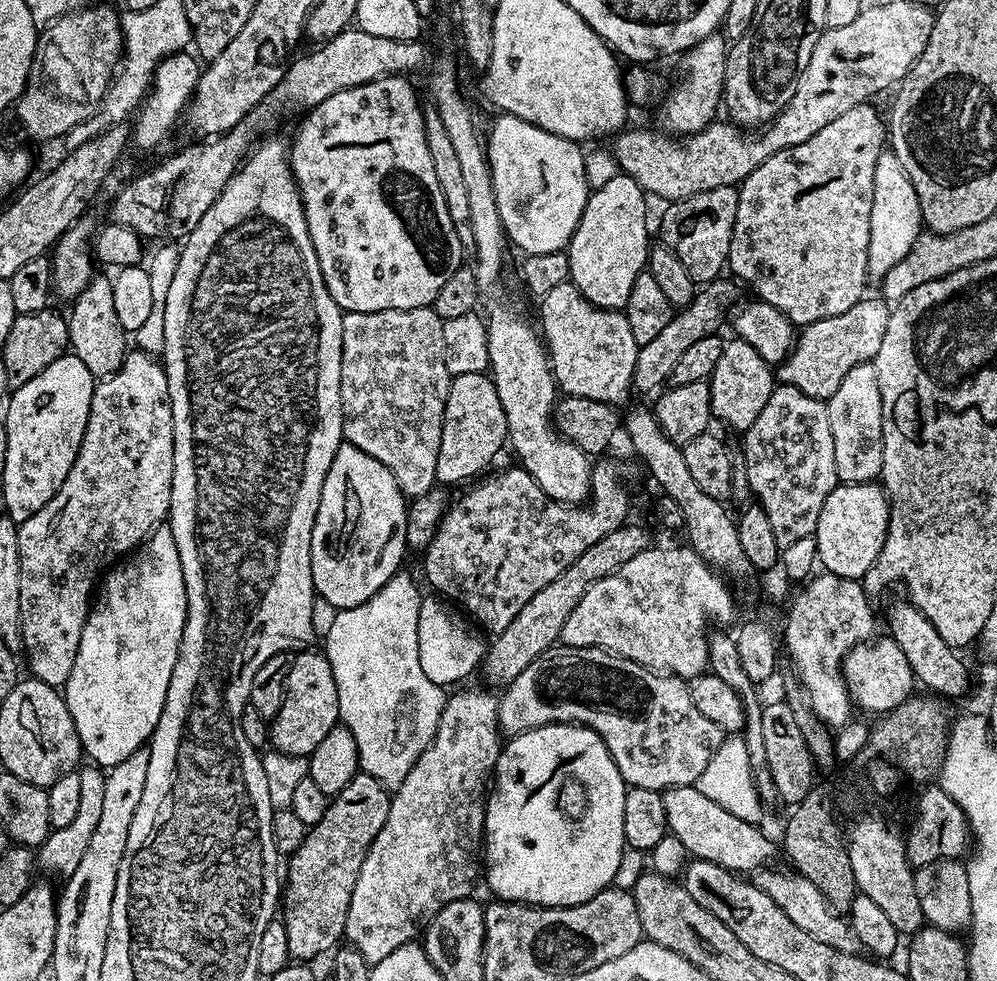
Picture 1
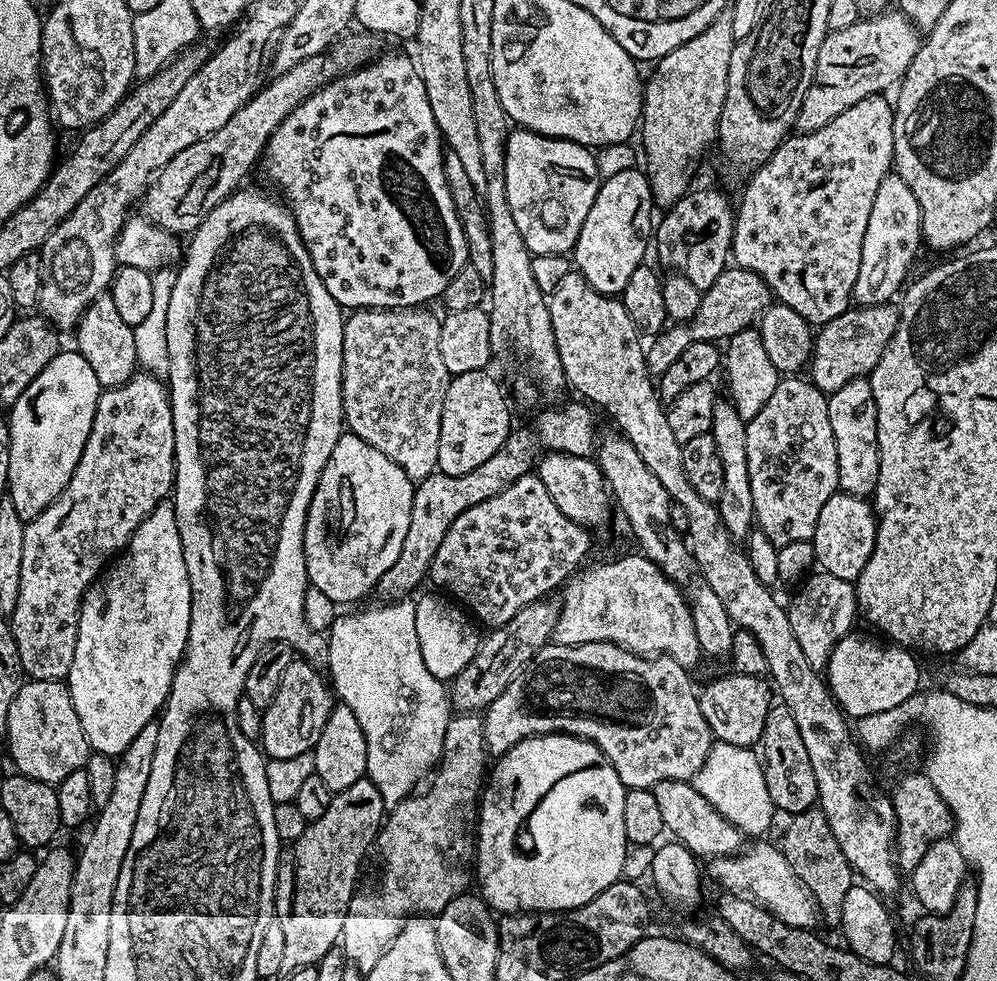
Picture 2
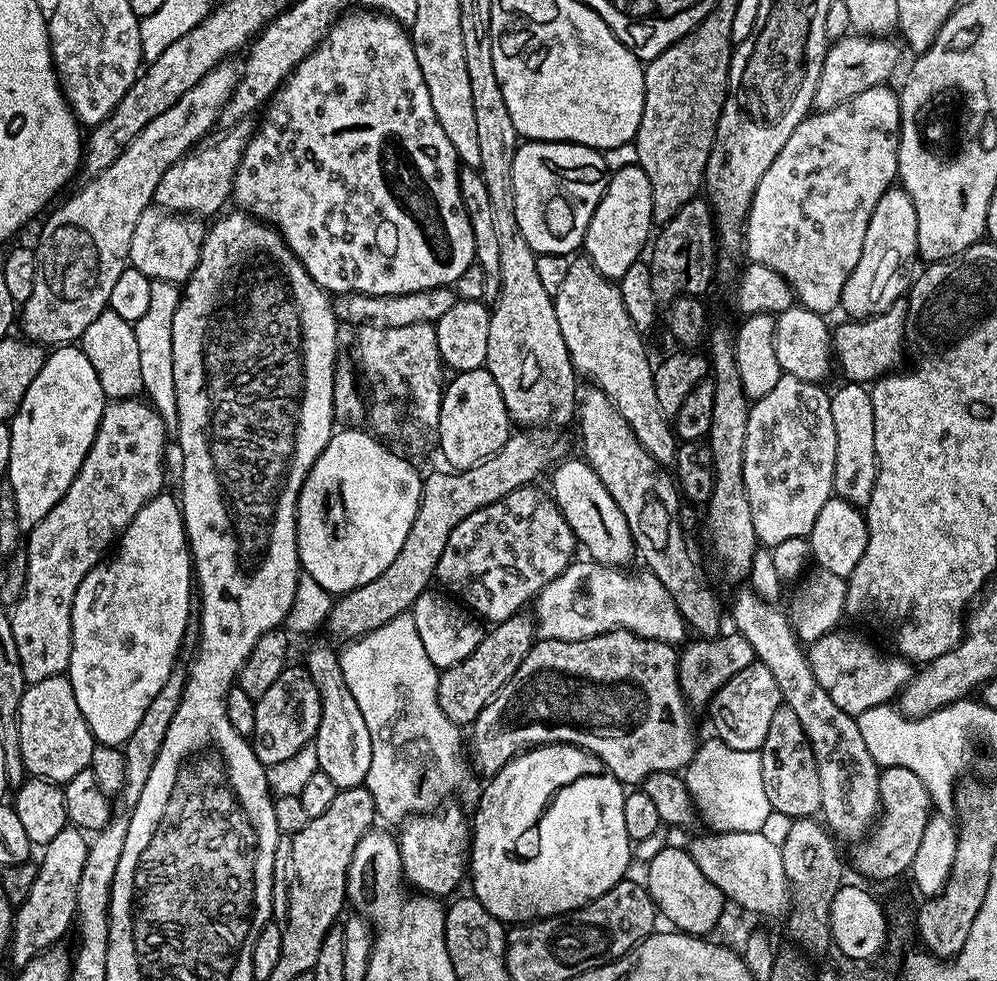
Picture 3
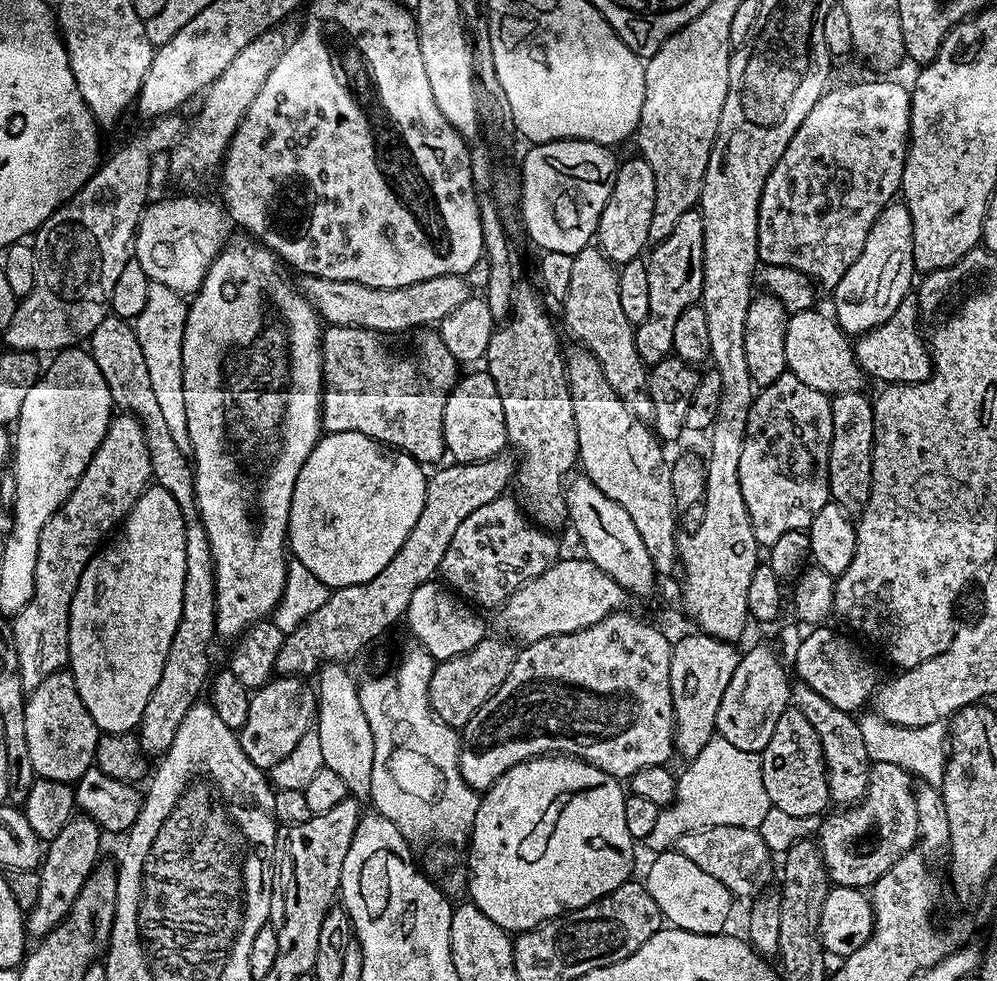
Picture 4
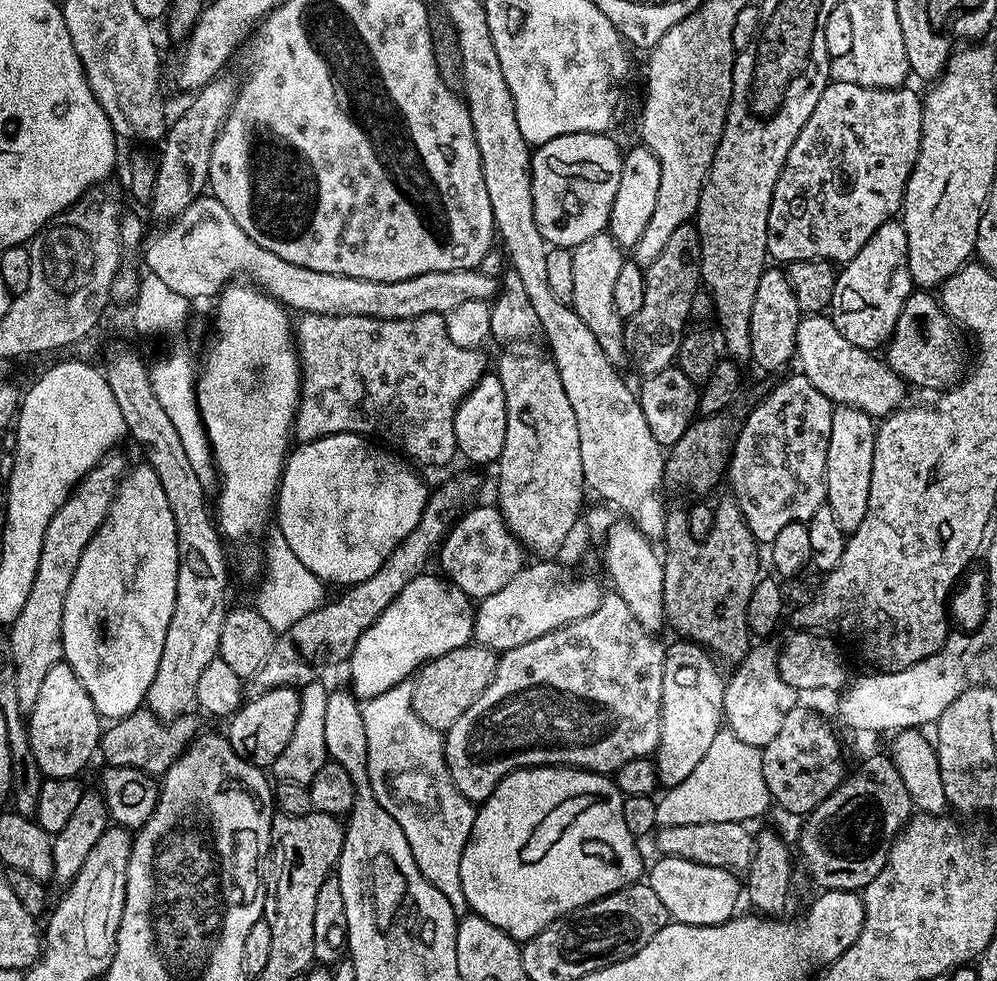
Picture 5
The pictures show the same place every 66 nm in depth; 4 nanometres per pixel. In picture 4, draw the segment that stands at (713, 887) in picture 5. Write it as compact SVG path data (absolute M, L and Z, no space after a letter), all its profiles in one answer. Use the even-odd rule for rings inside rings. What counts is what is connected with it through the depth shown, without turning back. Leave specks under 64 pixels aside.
M665 850L657 852L651 857L652 865L648 873L642 877L644 889L658 902L658 910L661 917L671 927L681 928L694 934L721 935L725 931L724 923L732 912L734 897L714 874L706 874L690 858L686 858L681 852Z

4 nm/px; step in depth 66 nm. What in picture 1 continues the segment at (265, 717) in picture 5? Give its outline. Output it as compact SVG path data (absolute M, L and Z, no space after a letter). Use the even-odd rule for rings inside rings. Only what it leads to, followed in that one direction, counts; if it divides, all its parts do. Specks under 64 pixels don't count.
M297 651L292 656L282 710L270 721L270 744L281 756L311 756L322 738L341 723L331 664L323 651L316 651Z

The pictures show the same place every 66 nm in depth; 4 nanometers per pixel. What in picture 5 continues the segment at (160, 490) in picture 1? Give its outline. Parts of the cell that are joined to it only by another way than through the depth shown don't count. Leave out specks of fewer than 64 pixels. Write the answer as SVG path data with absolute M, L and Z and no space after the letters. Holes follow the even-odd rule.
M109 454L99 460L73 488L68 501L57 510L54 518L50 518L46 538L42 538L42 554L38 558L38 574L34 574L34 586L30 586L30 595L26 598L26 606L22 606L22 614L18 614L16 621L10 625L18 706L25 714L34 710L34 702L38 702L38 693L50 666L64 660L62 614L66 610L66 590L70 590L70 582L74 582L74 570L78 570L82 550L86 550L90 538L94 538L108 516L116 491L126 475L124 460L116 455Z

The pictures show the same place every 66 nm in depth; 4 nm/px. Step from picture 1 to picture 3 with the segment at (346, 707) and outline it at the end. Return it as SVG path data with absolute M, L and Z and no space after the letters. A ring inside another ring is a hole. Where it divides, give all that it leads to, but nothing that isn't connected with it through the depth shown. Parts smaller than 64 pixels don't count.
M410 612L398 615L370 634L349 641L343 648L339 653L342 672L348 689L354 694L354 699L366 721L372 740L372 763L364 786L370 790L371 797L374 798L377 817L381 821L403 822L410 816L435 812L449 799L447 796L459 788L468 792L472 802L479 801L481 781L472 780L473 773L466 767L465 757L464 760L460 757L461 729L439 706L437 688L440 670L434 666L433 660L422 645L415 615Z

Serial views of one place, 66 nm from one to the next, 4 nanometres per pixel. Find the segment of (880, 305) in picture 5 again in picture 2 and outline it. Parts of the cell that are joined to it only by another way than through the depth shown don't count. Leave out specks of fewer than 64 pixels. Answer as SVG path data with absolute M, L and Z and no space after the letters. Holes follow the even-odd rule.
M889 174L882 178L878 194L874 194L870 222L866 222L866 238L862 238L862 266L858 266L858 282L854 282L852 291L853 301L860 306L889 303L892 295L896 291L897 295L905 287L909 279L908 271L916 260L919 248L922 248L922 237L918 198L914 198L914 190L910 190L900 176Z

